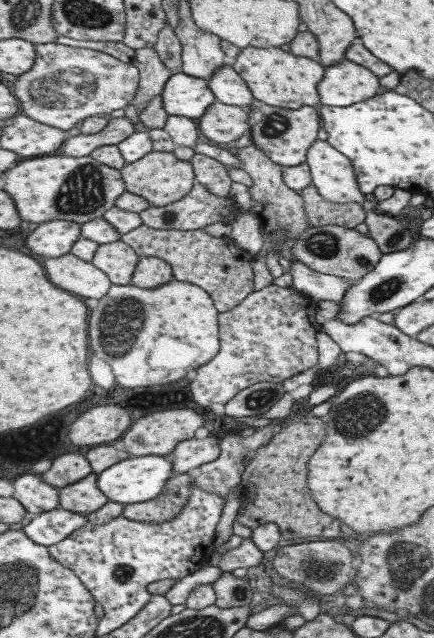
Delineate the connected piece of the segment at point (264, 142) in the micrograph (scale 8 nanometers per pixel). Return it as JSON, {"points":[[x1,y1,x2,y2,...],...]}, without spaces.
{"points":[[262,105,247,111,250,136,253,145,260,148,274,164,281,166,281,179,292,190,299,191,311,184,305,152,316,140,316,132,321,126,321,118,316,107,301,106,296,110]]}

